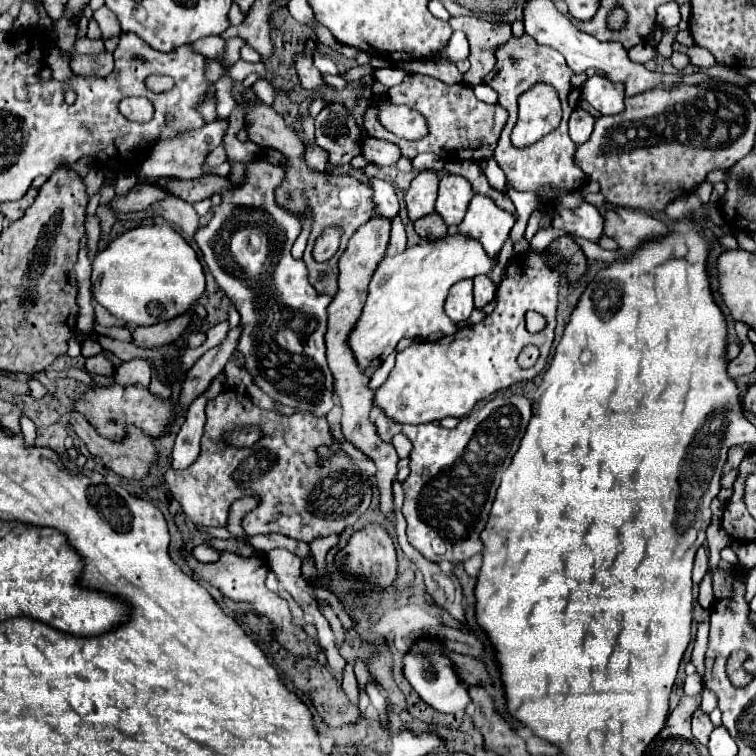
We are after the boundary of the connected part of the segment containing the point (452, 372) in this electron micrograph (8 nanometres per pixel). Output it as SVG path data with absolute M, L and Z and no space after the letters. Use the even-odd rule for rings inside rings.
M524 252L524 254L516 254L506 270L504 270L504 278L496 290L496 308L492 314L488 314L484 320L480 320L478 324L472 326L464 326L460 328L456 334L444 336L440 340L434 342L422 342L422 344L410 344L406 350L402 350L396 358L396 366L392 370L392 374L388 376L386 384L382 388L378 388L374 402L378 408L382 408L386 412L386 416L390 416L392 420L400 422L400 424L426 424L426 422L438 422L446 416L454 416L454 418L462 418L466 416L478 402L486 400L488 396L496 394L498 390L504 390L516 382L528 382L532 380L536 374L540 374L546 366L546 358L554 340L554 328L556 328L556 310L558 310L558 290L560 290L560 266L562 266L562 256L556 252ZM528 310L540 312L546 318L546 328L538 334L530 334L526 330L526 322L524 322L524 314ZM526 344L534 344L540 350L540 358L536 360L536 364L528 370L520 368L516 358L520 354L520 350Z

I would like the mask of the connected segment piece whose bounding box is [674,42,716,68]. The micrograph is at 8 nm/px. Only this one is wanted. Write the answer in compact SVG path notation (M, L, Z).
M674 42L674 50L684 52L684 54L690 58L690 62L692 62L694 66L698 66L698 68L710 68L710 66L716 66L714 56L712 56L708 50L704 50L704 48L698 48L698 46L686 48L686 46Z

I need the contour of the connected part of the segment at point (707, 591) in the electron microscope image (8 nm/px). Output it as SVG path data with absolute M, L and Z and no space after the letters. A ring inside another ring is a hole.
M708 570L699 585L699 594L697 599L699 604L706 609L709 609L715 602L715 597L712 589L712 576L713 573Z

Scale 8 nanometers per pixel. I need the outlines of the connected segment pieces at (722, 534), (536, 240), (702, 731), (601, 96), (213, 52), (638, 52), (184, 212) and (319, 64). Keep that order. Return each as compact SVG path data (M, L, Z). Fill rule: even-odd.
M711 524L706 531L706 542L709 550L709 570L715 572L721 559L720 551L730 546L732 539L721 525Z
M554 226L540 228L540 230L534 234L534 238L530 240L530 248L532 248L532 250L546 250L546 246L550 246L550 242L554 242L554 238L560 238L560 236L570 236L570 234L554 228Z
M696 710L692 716L692 734L698 738L698 742L708 744L712 730L714 730L714 726L712 726L708 714L704 714L702 710Z
M598 74L598 76L588 78L584 82L584 86L582 86L582 96L590 104L594 104L594 108L598 108L600 114L618 114L624 108L624 84L614 84L604 74Z
M206 36L206 38L198 40L198 42L194 42L192 48L194 48L196 52L200 52L202 56L208 56L208 58L212 58L214 62L218 62L222 68L228 68L228 64L222 62L222 52L224 52L224 48L226 48L226 40L224 40L222 36Z
M642 42L628 50L628 56L633 62L645 63L654 57L655 51L650 43Z
M176 196L164 198L162 202L154 204L152 208L164 220L168 220L172 224L178 224L188 236L194 236L194 232L198 232L198 228L200 228L200 216L196 214L194 206L176 198Z
M314 52L314 66L316 66L320 72L326 72L326 74L338 74L334 60L332 60L330 56L326 56L326 54Z

